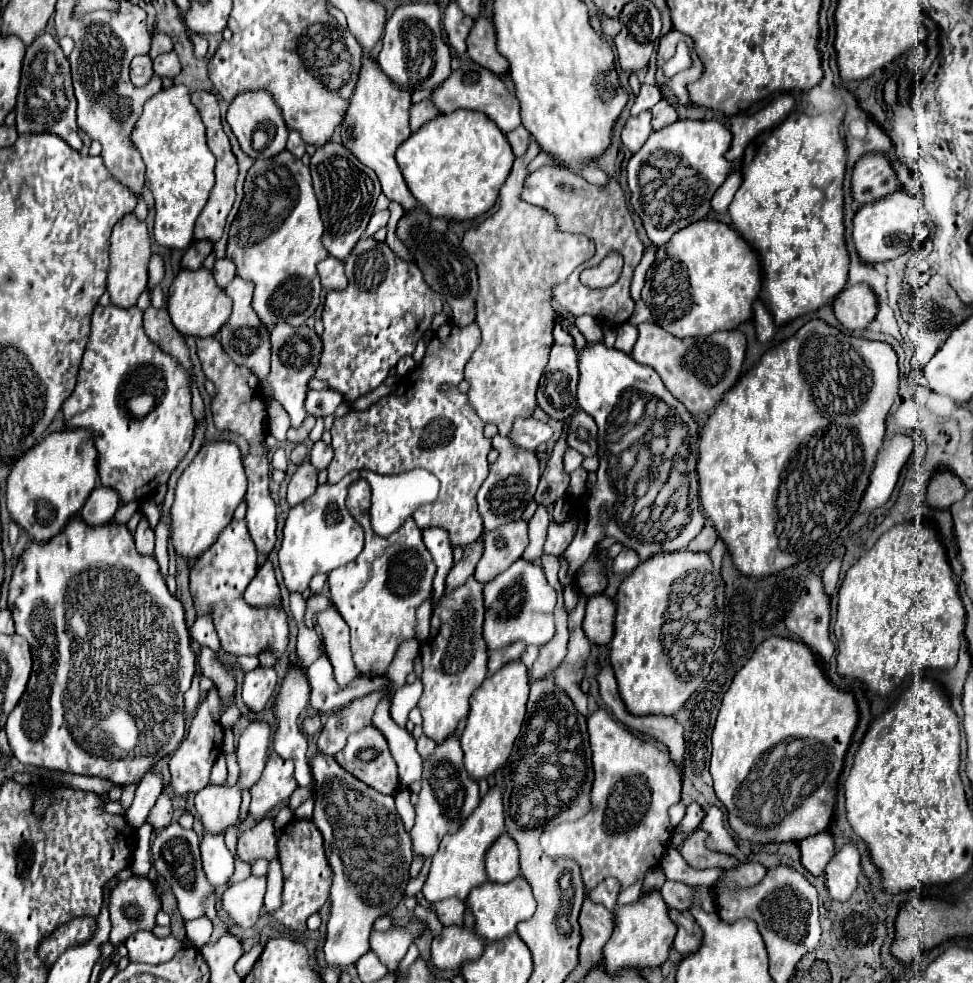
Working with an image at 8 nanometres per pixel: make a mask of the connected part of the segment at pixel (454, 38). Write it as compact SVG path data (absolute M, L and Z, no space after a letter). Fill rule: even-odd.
M450 2L444 10L444 18L442 18L442 28L444 28L444 34L450 42L450 46L458 52L460 58L464 58L466 54L466 36L472 28L472 18L466 16L456 2Z

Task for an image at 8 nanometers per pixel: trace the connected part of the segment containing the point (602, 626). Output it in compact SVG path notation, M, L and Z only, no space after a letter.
M606 594L590 596L584 616L584 630L588 640L598 646L606 646L614 634L614 616L616 604L610 596Z

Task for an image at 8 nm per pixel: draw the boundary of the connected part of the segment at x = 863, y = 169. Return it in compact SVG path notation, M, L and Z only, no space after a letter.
M884 154L862 156L852 172L852 196L856 202L866 204L898 190L900 184Z

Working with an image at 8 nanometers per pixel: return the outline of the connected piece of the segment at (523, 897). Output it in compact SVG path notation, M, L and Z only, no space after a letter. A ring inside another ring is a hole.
M518 876L514 878L512 882L508 884L494 884L494 882L484 882L482 886L476 886L468 900L466 900L474 920L476 920L476 926L474 926L474 932L488 940L488 942L496 942L496 940L502 940L506 936L510 936L512 932L516 932L516 924L522 922L522 920L528 920L536 909L536 901L533 896L531 886L528 886L528 882Z

